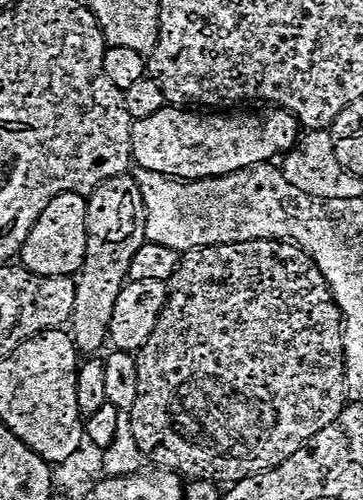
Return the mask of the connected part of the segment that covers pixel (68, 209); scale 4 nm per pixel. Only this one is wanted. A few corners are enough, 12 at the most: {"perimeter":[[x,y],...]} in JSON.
{"perimeter":[[60,192],[26,234],[21,265],[77,275],[86,247],[86,198]]}

